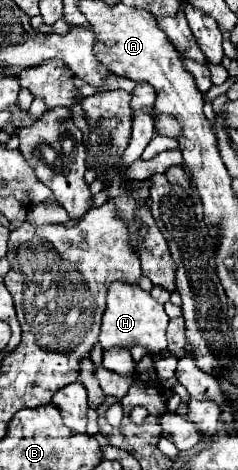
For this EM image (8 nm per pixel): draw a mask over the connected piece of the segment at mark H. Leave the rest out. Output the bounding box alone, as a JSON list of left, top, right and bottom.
[99,281,169,363]

